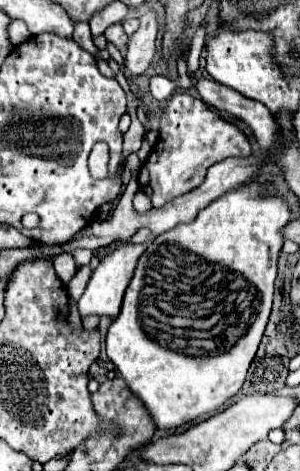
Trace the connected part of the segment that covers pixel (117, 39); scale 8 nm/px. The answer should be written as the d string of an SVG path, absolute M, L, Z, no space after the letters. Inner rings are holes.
M113 23L111 27L107 27L105 37L107 37L107 41L113 43L117 49L125 47L127 41L129 41L129 37L127 37L127 33L123 31L123 25L121 25L121 23Z

